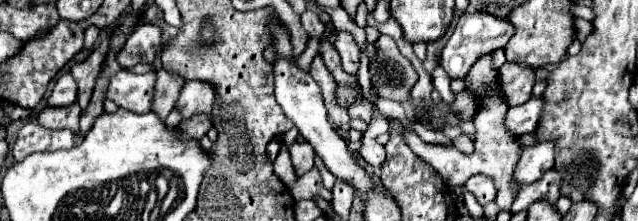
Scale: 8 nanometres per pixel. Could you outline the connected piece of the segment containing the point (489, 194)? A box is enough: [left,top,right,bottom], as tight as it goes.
[466,174,497,204]

